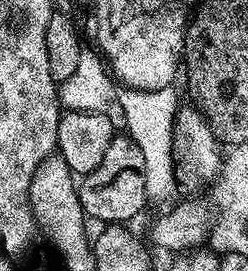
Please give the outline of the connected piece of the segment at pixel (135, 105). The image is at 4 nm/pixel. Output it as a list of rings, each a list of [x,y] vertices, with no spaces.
[[[171,86],[158,88],[123,88],[118,91],[121,111],[124,113],[126,133],[141,148],[145,156],[145,184],[147,194],[163,194],[175,182],[172,166],[171,136],[174,132],[174,120],[177,111],[174,89]]]

